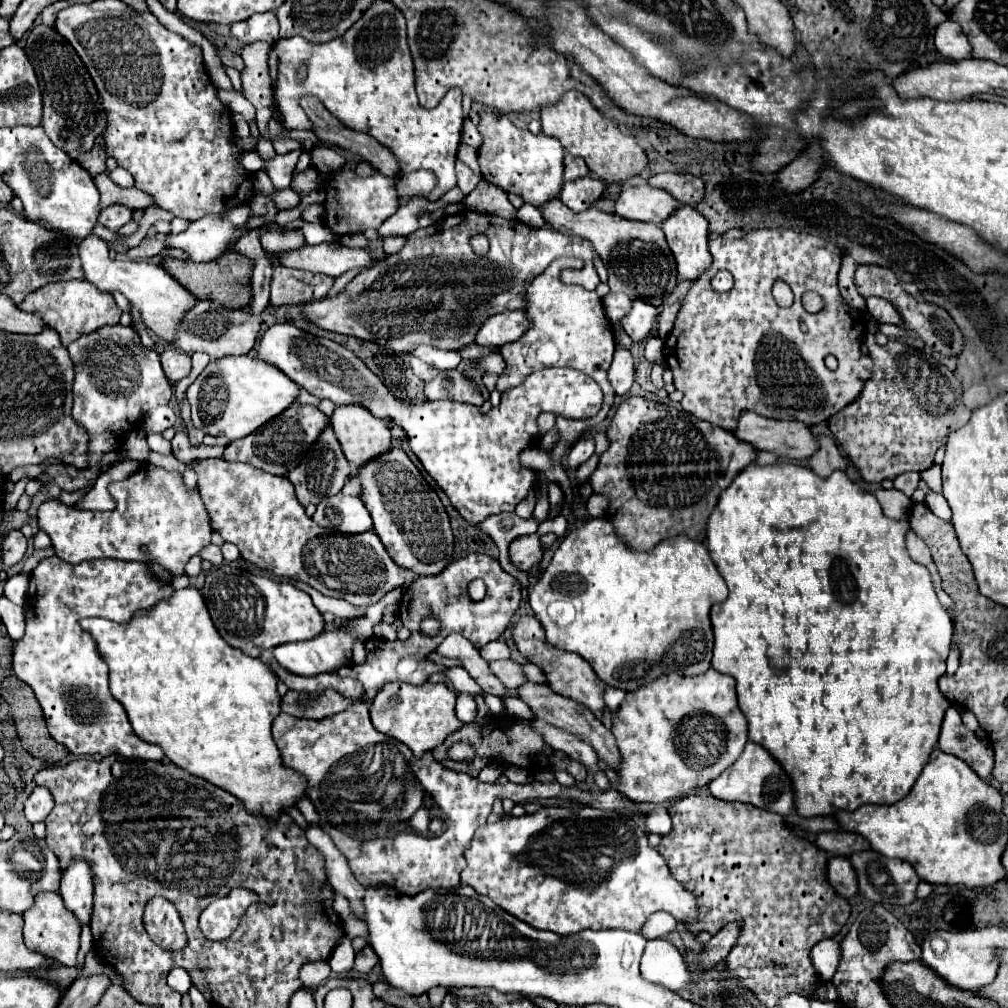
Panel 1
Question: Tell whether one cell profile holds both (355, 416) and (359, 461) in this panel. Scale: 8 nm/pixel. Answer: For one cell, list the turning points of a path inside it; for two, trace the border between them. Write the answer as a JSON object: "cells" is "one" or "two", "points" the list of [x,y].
{"cells":"one","points":[[355,438]]}

